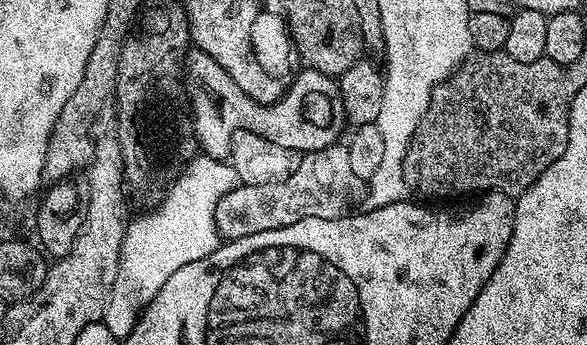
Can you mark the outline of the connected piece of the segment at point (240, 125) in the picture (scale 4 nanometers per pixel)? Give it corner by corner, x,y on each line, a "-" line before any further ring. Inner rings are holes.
199,49
189,50
182,82
199,150
211,159
227,160
230,141
234,141
234,133
242,129
250,129
250,133
258,133
258,137
266,137
266,141
274,141
274,145
301,153
337,146
341,142
340,134
346,128
338,82
321,71
304,69
301,72
293,78
288,92
278,102
256,103
249,95
242,93
234,77
230,77
230,73
226,73
214,57

